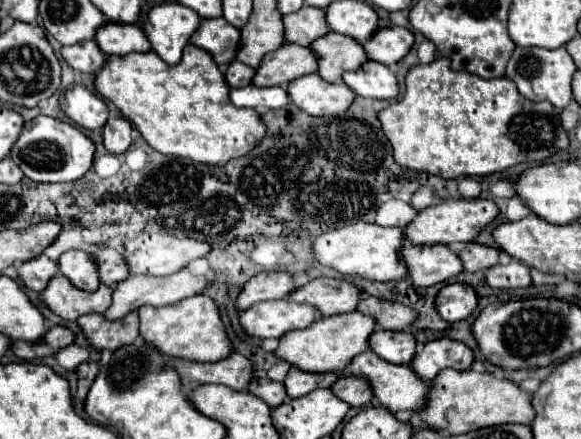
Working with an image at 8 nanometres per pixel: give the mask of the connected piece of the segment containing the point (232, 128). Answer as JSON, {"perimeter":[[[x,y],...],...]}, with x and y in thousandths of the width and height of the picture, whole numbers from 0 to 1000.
{"perimeter":[[[324,100],[310,146],[289,150],[272,123],[248,118],[248,123],[220,123],[213,132],[186,132],[182,150],[165,169],[165,205],[193,228],[210,264],[217,264],[234,292],[241,296],[244,314],[272,346],[286,355],[310,355],[327,360],[344,374],[358,378],[386,378],[392,364],[413,360],[427,351],[454,310],[458,282],[434,246],[406,246],[396,232],[396,196],[375,146],[368,141],[365,123]]]}

